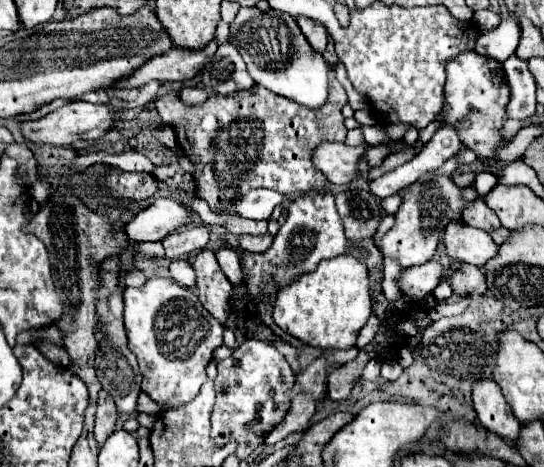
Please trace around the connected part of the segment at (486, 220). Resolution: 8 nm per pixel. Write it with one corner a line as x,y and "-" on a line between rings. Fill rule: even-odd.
482,198
474,200
472,204
468,204
462,212
462,222
468,224
468,226
474,226
474,228
482,228
486,232
492,232
496,228
502,228
498,216
494,214
494,210
490,210
486,206
486,202

